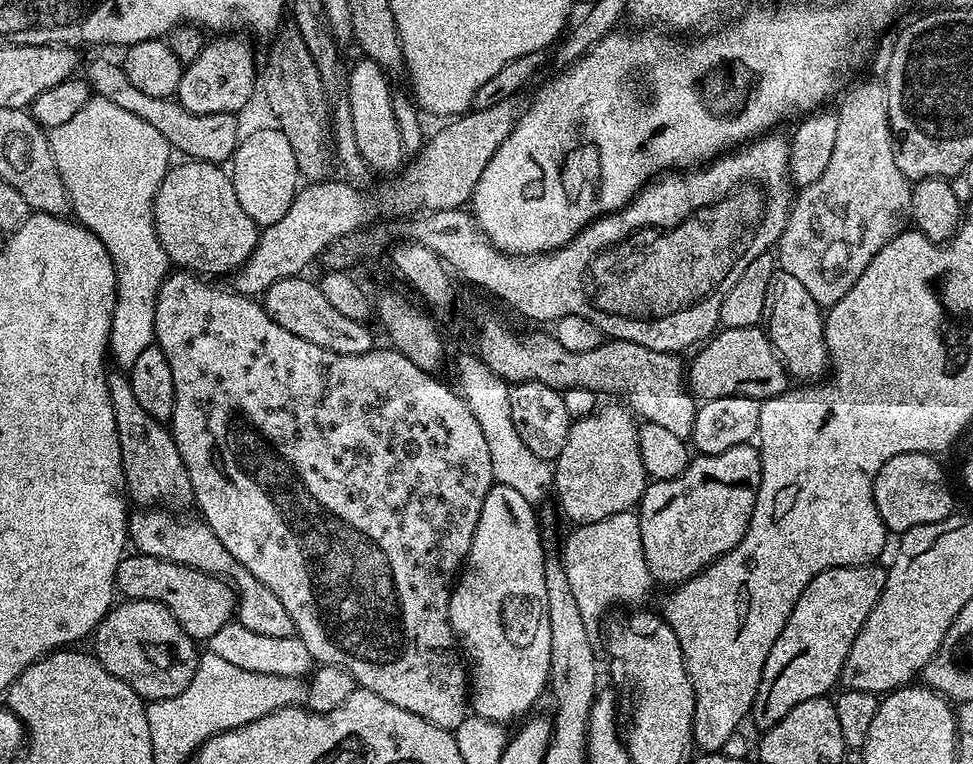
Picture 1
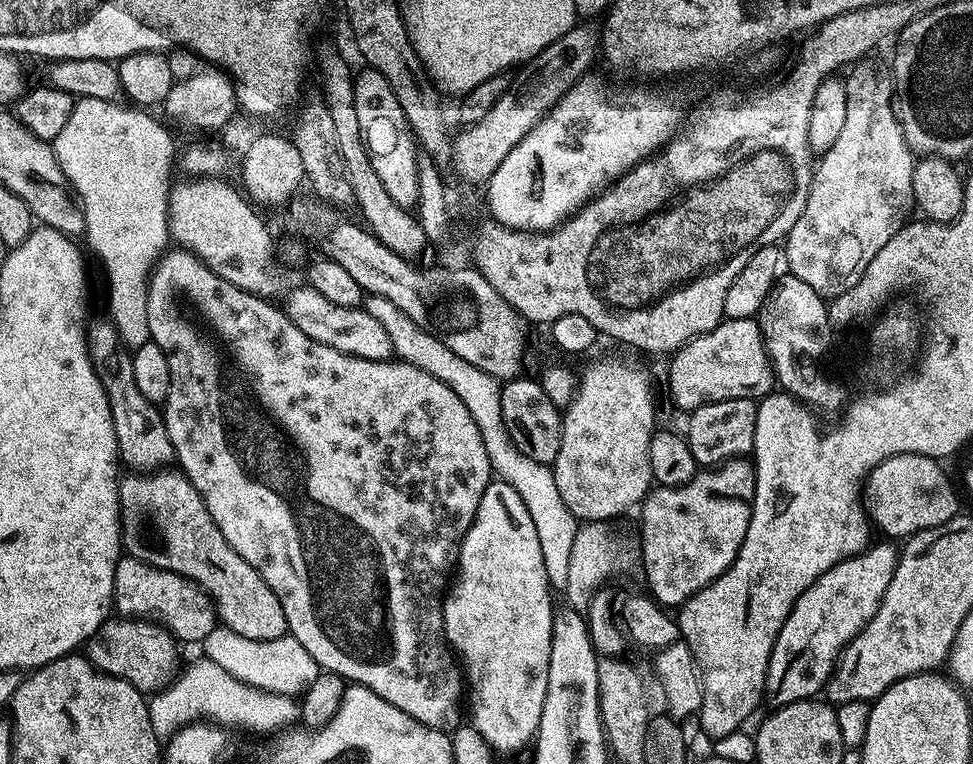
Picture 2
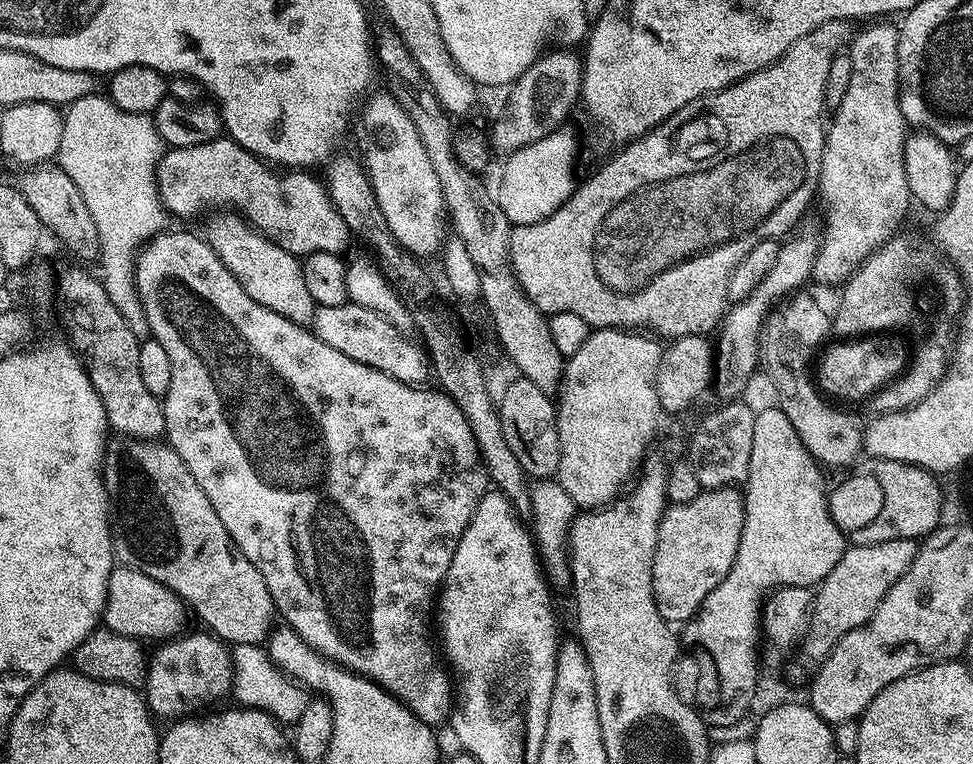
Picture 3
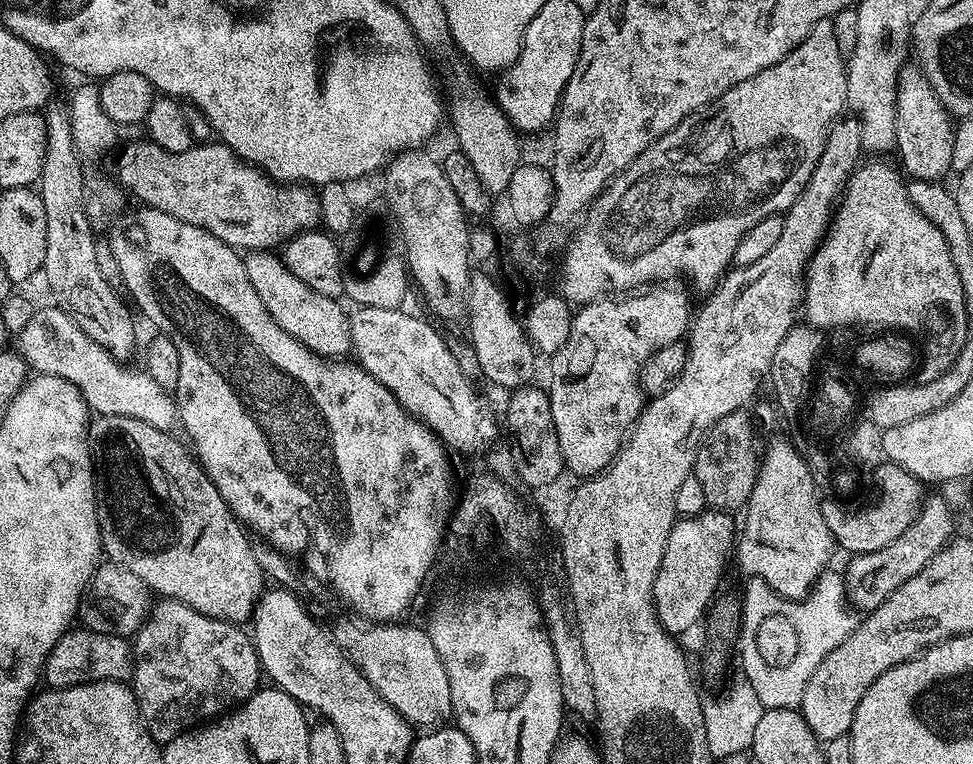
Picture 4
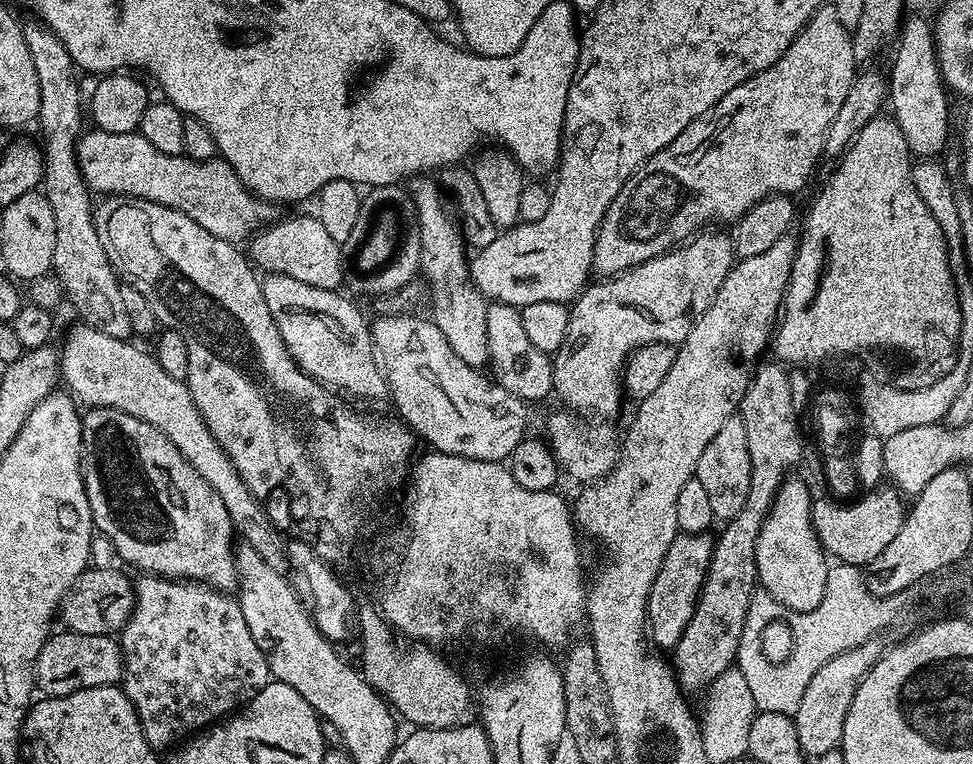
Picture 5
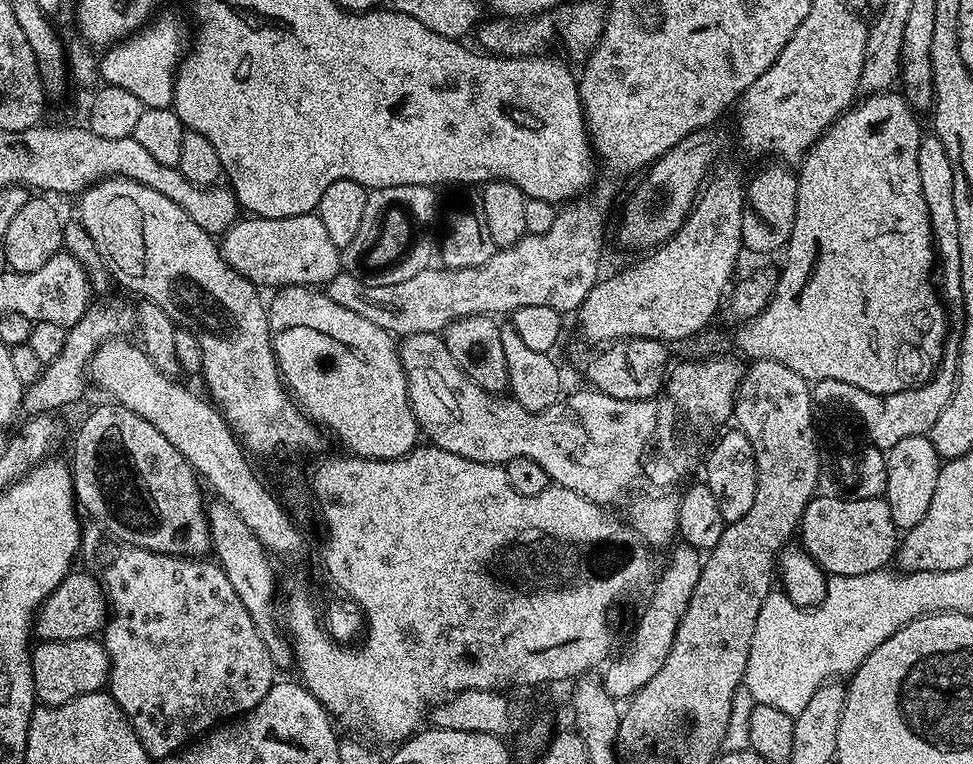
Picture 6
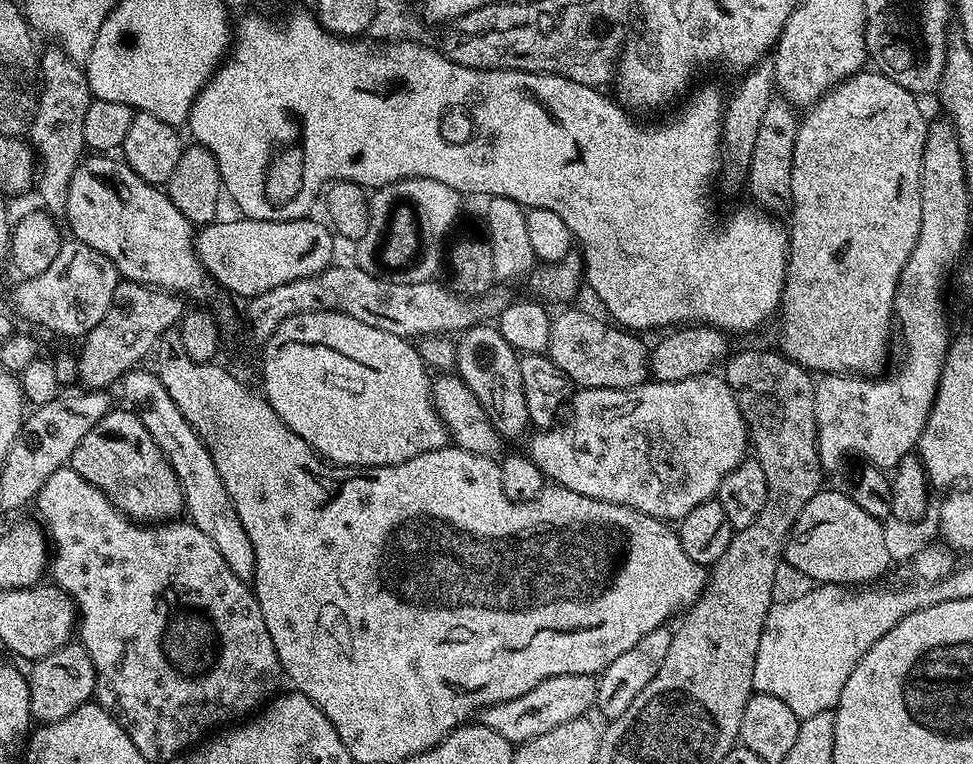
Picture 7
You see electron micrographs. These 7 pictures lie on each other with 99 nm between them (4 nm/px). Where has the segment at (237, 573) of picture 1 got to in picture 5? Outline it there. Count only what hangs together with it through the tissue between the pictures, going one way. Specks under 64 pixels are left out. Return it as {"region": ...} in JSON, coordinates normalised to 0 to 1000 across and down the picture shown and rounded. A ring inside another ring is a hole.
{"region":[[[91,533],[89,538],[85,541],[82,562],[84,563],[82,614],[86,622],[86,640],[88,641],[88,652],[92,657],[95,683],[98,695],[102,698],[102,700],[104,696],[104,699],[115,711],[116,720],[119,721],[129,737],[137,738],[138,742],[144,743],[140,746],[148,751],[171,754],[175,759],[199,759],[223,772],[242,771],[245,760],[243,757],[240,692],[236,683],[236,673],[232,673],[232,662],[228,662],[228,652],[220,641],[220,636],[216,636],[216,631],[212,631],[212,626],[208,626],[208,620],[203,620],[203,615],[199,615],[199,610],[195,610],[195,605],[191,605],[191,599],[187,599],[183,584],[179,584],[179,579],[175,579],[175,573],[171,573],[171,568],[166,568],[161,560],[154,558],[150,552],[146,552],[146,547],[138,547],[134,542],[122,539],[116,534]]]}

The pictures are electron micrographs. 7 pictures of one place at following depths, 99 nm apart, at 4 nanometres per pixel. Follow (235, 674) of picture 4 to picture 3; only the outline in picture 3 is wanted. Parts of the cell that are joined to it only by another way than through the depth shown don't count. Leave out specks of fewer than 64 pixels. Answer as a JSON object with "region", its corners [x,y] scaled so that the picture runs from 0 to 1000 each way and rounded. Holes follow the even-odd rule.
{"region":[[[205,825],[206,827],[197,827],[194,832],[190,830],[182,831],[180,835],[174,835],[163,844],[164,848],[160,855],[155,855],[154,863],[150,869],[150,878],[148,881],[148,889],[146,891],[146,910],[151,920],[153,932],[156,933],[157,938],[163,940],[164,937],[169,941],[169,945],[180,945],[186,940],[192,938],[194,935],[205,933],[213,921],[218,921],[221,916],[226,916],[230,910],[239,904],[239,855],[236,852],[235,844],[231,839],[227,838],[224,832],[219,832],[217,827],[213,825]]]}

